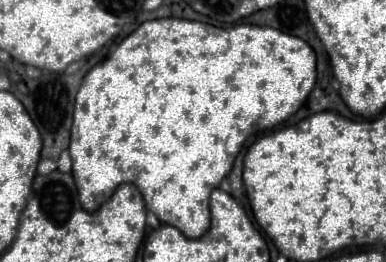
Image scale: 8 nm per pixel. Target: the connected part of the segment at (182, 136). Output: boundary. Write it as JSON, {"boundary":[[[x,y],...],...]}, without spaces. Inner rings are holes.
{"boundary":[[[176,17],[144,21],[134,33],[130,33],[112,51],[112,55],[108,59],[94,65],[86,73],[86,77],[84,77],[84,81],[76,93],[74,123],[72,123],[72,137],[70,137],[68,151],[72,157],[72,175],[74,175],[74,181],[78,185],[78,195],[80,195],[82,207],[86,211],[94,211],[96,207],[100,207],[104,201],[110,199],[110,195],[114,193],[114,189],[118,185],[134,183],[140,189],[148,211],[152,211],[162,223],[178,227],[190,239],[202,237],[210,227],[210,205],[208,205],[210,193],[230,173],[232,163],[234,163],[238,151],[242,149],[244,141],[250,135],[254,135],[256,131],[272,129],[272,127],[280,125],[282,121],[286,121],[292,113],[296,113],[300,109],[300,105],[304,103],[304,99],[308,97],[308,93],[312,91],[314,81],[316,81],[316,55],[314,55],[312,47],[308,43],[304,43],[300,37],[286,35],[278,29],[262,27],[262,25],[236,25],[230,29],[222,29],[222,27],[214,27],[208,23],[176,19]]]}

